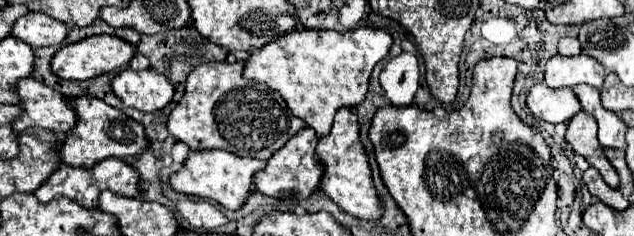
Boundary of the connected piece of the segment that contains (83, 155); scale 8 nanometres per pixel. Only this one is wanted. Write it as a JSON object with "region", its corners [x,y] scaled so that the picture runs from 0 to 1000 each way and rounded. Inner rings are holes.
{"region":[[[128,407],[115,424],[115,458],[121,475],[121,534],[106,568],[106,593],[99,619],[93,619],[96,678],[112,703],[150,703],[153,686],[166,669],[200,669],[200,661],[219,661],[235,627],[235,593],[229,576],[229,542],[203,500],[197,475],[175,458],[156,415],[147,407]]]}

